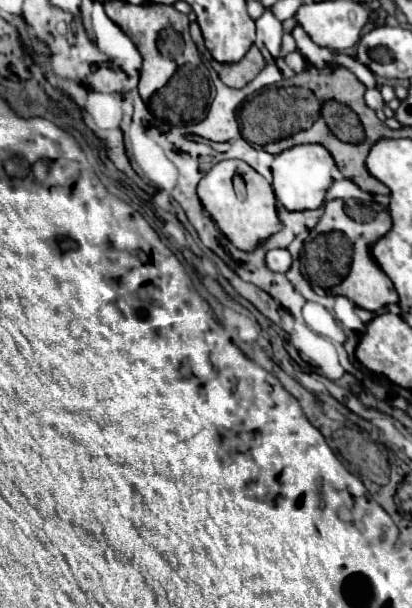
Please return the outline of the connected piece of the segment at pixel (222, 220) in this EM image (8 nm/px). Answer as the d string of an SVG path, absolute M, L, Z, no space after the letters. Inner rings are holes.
M229 159L229 161L219 161L197 186L197 195L203 203L203 207L209 211L211 219L219 225L223 235L241 251L255 251L261 241L269 239L277 231L283 229L283 223L277 213L275 205L275 193L271 183L259 175L255 169L249 169L245 173L245 183L247 183L247 197L239 199L233 189L233 175L237 173L237 165L241 161Z

